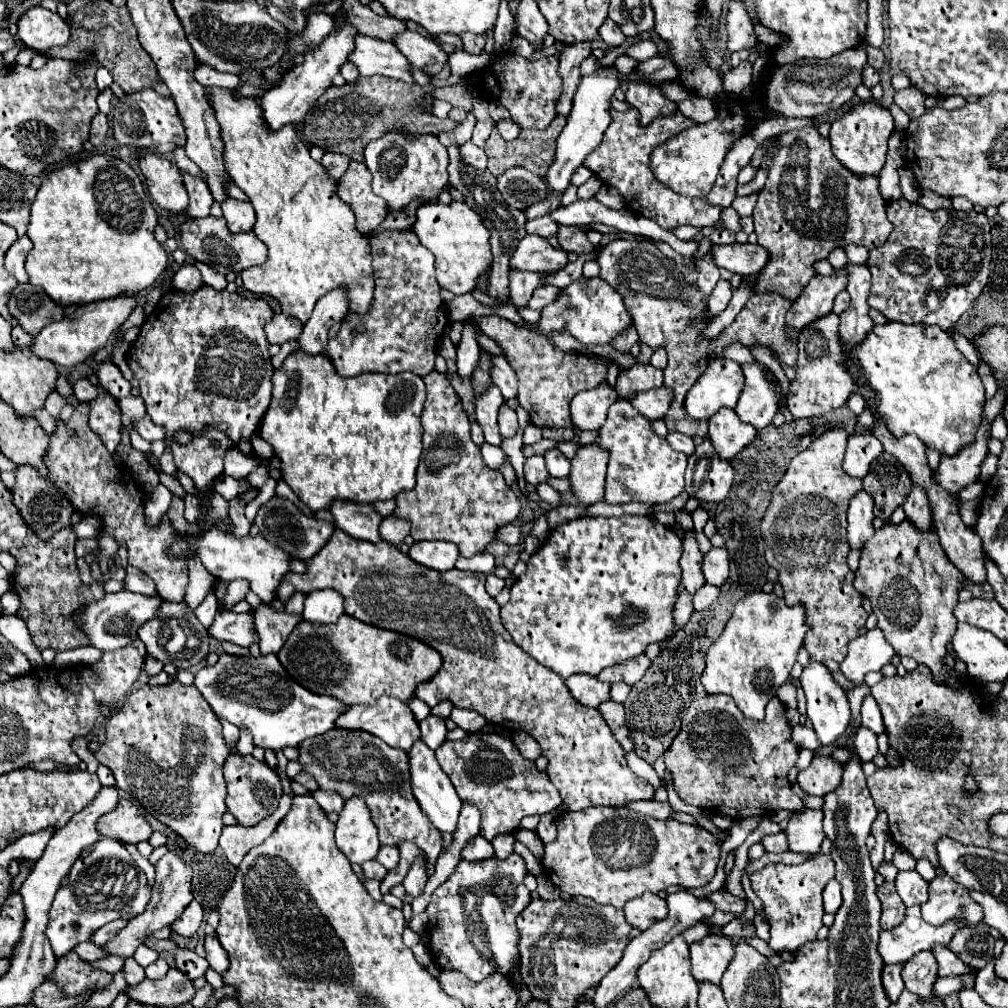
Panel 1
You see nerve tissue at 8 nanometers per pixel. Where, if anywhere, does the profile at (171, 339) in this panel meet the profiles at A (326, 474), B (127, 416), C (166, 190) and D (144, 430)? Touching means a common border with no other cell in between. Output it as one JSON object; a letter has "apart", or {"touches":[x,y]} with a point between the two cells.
{"A":{"touches":[269,403]},"B":{"touches":[144,404]},"C":"apart","D":{"touches":[157,424]}}

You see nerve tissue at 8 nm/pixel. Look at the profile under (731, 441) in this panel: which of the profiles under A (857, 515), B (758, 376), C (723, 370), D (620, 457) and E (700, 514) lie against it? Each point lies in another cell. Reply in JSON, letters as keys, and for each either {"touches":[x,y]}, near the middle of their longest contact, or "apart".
{"A":"apart","B":{"touches":[744,421]},"C":{"touches":[719,409]},"D":"apart","E":"apart"}

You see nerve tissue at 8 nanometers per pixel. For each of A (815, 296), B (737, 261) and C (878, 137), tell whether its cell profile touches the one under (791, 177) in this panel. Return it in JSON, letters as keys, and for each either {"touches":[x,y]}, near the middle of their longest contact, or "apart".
{"A":{"touches":[804,286]},"B":{"touches":[769,256]},"C":{"touches":[845,165]}}

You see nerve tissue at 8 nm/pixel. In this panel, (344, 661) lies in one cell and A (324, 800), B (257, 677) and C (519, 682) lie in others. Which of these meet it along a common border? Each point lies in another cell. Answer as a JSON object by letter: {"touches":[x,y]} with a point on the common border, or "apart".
{"A":"apart","B":{"touches":[305,687]},"C":{"touches":[406,635]}}

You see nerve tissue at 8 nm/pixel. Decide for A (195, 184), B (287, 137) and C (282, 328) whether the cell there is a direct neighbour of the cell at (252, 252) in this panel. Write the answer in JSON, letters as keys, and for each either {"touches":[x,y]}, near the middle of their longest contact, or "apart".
{"A":{"touches":[198,217]},"B":{"touches":[265,248]},"C":"apart"}

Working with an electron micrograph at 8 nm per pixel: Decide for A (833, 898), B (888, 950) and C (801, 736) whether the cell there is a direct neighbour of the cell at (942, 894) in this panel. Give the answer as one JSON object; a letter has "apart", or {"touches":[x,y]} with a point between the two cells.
{"A":"apart","B":{"touches":[941,923]},"C":"apart"}

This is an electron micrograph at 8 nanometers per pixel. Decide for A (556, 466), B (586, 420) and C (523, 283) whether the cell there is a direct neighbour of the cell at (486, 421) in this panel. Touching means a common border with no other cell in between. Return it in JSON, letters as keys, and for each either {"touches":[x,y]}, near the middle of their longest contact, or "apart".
{"A":"apart","B":"apart","C":"apart"}

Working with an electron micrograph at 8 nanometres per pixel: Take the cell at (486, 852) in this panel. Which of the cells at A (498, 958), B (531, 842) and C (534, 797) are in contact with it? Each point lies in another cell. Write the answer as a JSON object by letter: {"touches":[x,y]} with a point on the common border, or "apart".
{"A":{"touches":[477,861]},"B":"apart","C":{"touches":[485,838]}}

